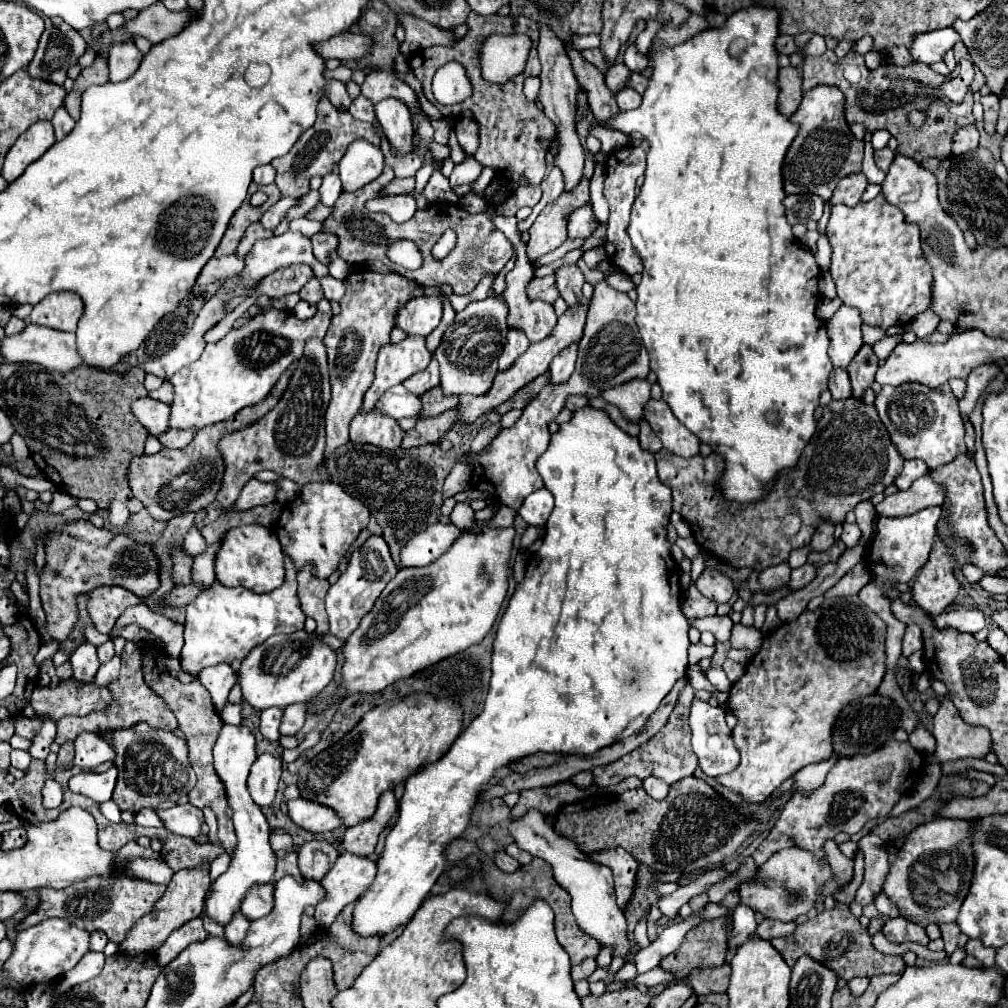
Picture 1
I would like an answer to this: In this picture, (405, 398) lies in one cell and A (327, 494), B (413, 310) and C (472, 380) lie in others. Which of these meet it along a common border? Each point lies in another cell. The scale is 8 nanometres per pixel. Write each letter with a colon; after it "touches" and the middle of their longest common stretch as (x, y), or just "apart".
A: apart
B: apart
C: apart

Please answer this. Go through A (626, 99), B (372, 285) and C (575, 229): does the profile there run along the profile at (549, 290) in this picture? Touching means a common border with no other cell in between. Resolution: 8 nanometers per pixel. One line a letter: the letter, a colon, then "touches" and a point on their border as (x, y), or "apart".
A: apart
B: apart
C: apart

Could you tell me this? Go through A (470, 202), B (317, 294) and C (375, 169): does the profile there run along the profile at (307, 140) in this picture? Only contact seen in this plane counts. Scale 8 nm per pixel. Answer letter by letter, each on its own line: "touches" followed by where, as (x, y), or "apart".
A: apart
B: apart
C: touches (354, 142)

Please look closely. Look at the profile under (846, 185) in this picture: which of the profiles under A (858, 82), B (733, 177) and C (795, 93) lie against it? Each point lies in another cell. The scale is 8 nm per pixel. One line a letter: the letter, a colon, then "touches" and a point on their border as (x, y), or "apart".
A: apart
B: apart
C: apart

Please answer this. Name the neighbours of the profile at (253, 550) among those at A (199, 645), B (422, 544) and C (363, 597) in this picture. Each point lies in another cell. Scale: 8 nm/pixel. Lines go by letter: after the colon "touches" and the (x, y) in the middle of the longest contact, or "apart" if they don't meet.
A: touches (253, 590)
B: apart
C: apart

